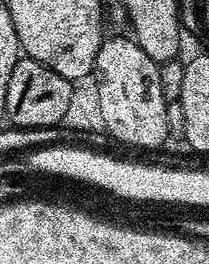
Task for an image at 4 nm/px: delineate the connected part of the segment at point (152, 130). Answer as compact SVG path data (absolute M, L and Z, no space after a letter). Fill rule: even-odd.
M108 37L98 50L93 73L97 84L97 110L107 135L146 151L168 143L167 100L161 91L159 65L134 39L127 38Z

